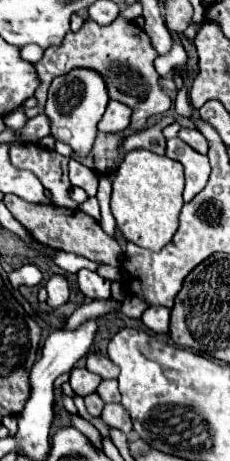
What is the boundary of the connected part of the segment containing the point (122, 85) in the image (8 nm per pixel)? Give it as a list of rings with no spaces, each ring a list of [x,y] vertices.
[[[87,18],[79,32],[69,32],[61,46],[47,48],[43,54],[43,60],[39,60],[35,64],[35,70],[41,78],[41,88],[35,92],[37,106],[41,110],[45,108],[49,84],[55,76],[67,74],[71,68],[79,68],[79,66],[95,68],[107,80],[111,98],[115,98],[123,104],[129,104],[133,108],[129,130],[143,132],[147,128],[149,116],[161,114],[161,112],[169,110],[169,106],[171,106],[171,98],[157,84],[159,74],[153,66],[155,58],[157,58],[157,52],[151,48],[149,36],[133,22],[117,18],[109,26],[99,26],[99,24],[93,24],[91,18]]]

